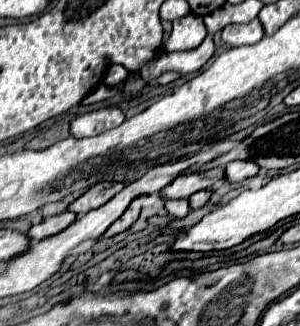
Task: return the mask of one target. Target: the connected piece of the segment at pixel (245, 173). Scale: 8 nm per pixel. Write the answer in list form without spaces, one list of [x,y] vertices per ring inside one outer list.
[[[230,162],[226,168],[224,168],[224,182],[242,182],[250,176],[258,174],[258,168],[256,164],[252,162]]]

